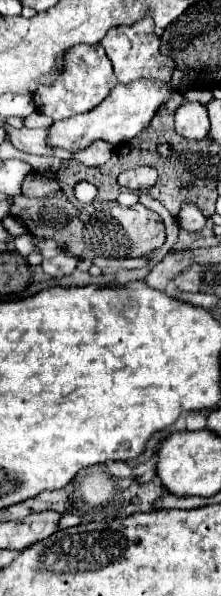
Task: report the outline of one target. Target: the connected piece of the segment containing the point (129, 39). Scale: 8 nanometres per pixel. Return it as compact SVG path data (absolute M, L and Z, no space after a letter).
M144 16L134 26L114 26L106 32L106 36L100 42L106 50L106 56L110 58L114 66L114 74L120 84L130 84L138 78L162 78L170 80L174 72L174 60L160 54L160 36L154 34L154 20L150 16Z

